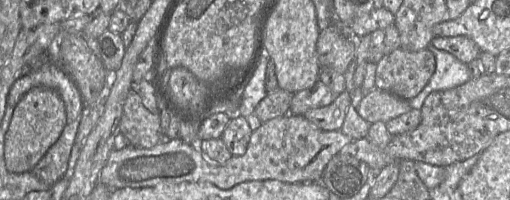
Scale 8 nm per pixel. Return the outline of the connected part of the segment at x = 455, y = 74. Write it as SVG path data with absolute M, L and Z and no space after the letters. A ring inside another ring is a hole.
M431 44L426 49L434 54L436 68L423 90L417 96L408 100L411 108L419 110L430 93L455 88L472 78L468 65L458 60L451 53L437 49Z

